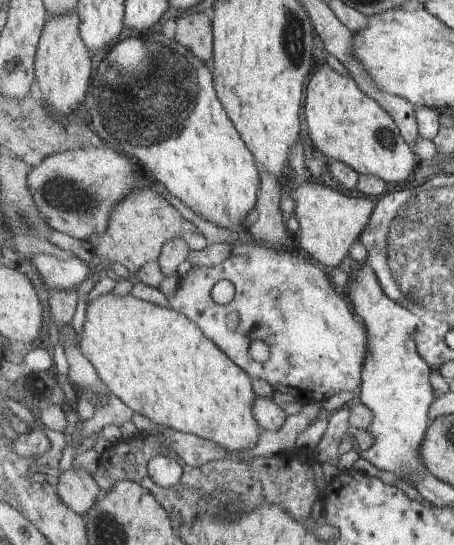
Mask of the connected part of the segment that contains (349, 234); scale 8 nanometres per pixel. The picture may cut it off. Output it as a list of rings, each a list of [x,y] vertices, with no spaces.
[[[311,174],[292,195],[295,198],[295,215],[301,232],[295,247],[307,252],[323,266],[345,267],[350,247],[362,235],[364,227],[368,227],[377,203],[372,203],[368,197],[348,197],[337,189],[323,185]]]

